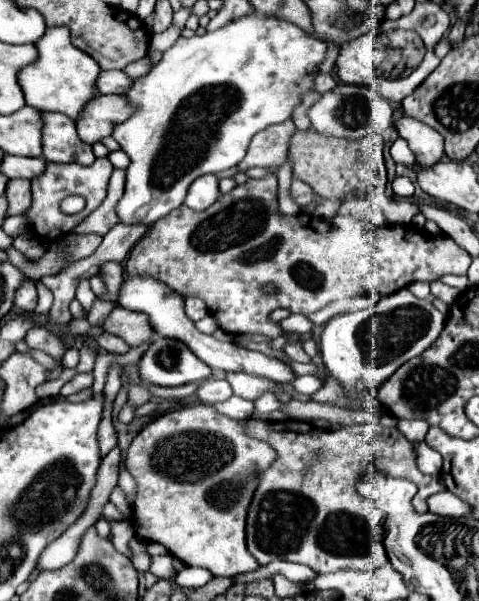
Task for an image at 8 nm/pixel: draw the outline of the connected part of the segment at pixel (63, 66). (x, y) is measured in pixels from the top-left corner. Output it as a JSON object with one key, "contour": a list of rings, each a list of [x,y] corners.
{"contour":[[[48,27],[46,35],[38,39],[36,49],[36,61],[22,67],[18,73],[18,83],[24,91],[26,105],[34,105],[38,111],[56,111],[68,115],[70,119],[76,119],[86,101],[92,99],[96,93],[94,81],[100,73],[98,63],[70,43],[68,27]]]}

